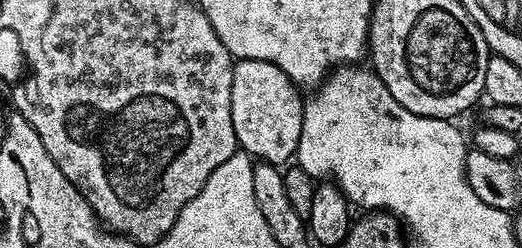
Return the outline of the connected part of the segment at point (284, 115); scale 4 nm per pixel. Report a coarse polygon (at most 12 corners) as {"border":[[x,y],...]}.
{"border":[[234,60],[233,133],[252,160],[287,165],[300,88],[277,65]]}

